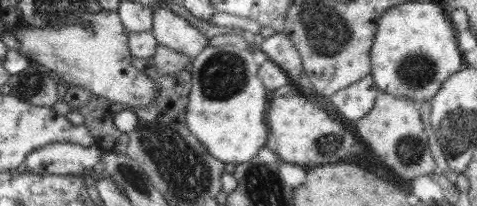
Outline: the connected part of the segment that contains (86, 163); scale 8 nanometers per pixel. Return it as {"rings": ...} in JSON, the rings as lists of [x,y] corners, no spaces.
{"rings":[[[70,141],[51,142],[33,150],[26,158],[27,170],[36,174],[78,175],[86,169],[97,168],[101,162],[101,149],[96,146],[83,147]]]}

